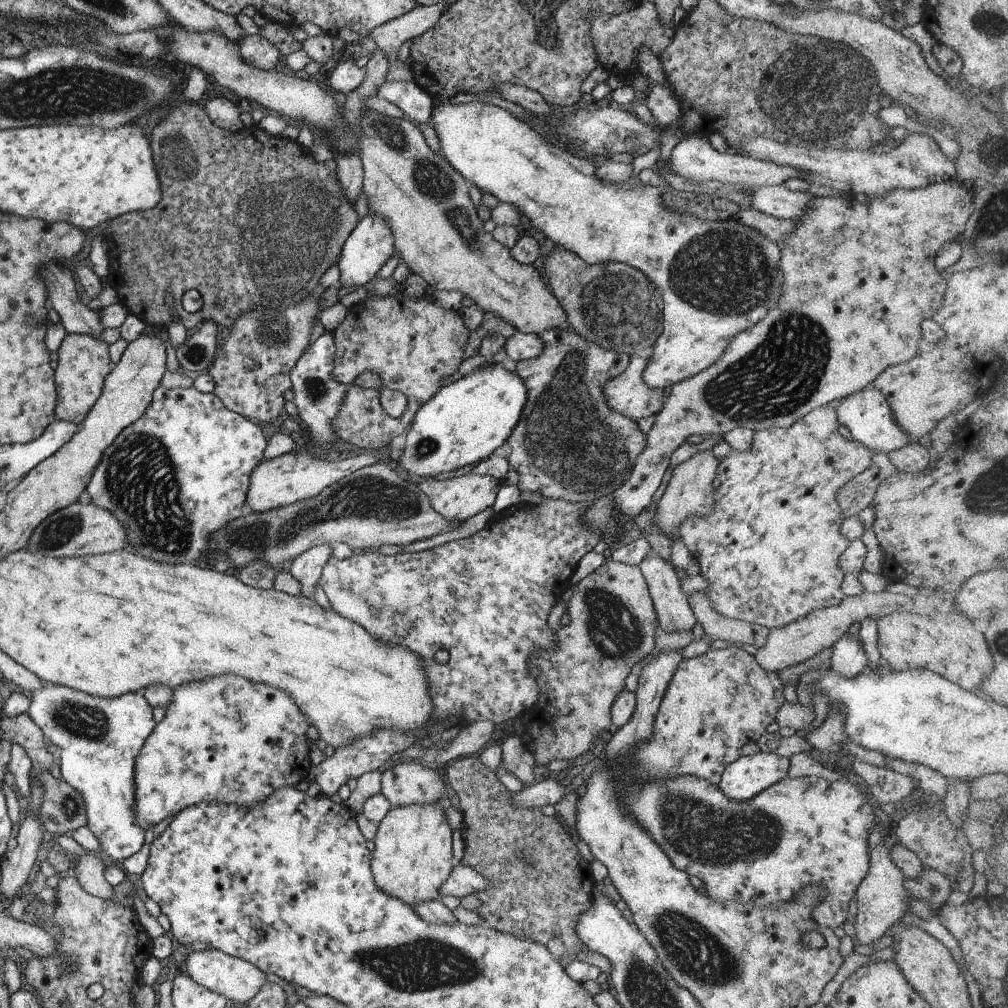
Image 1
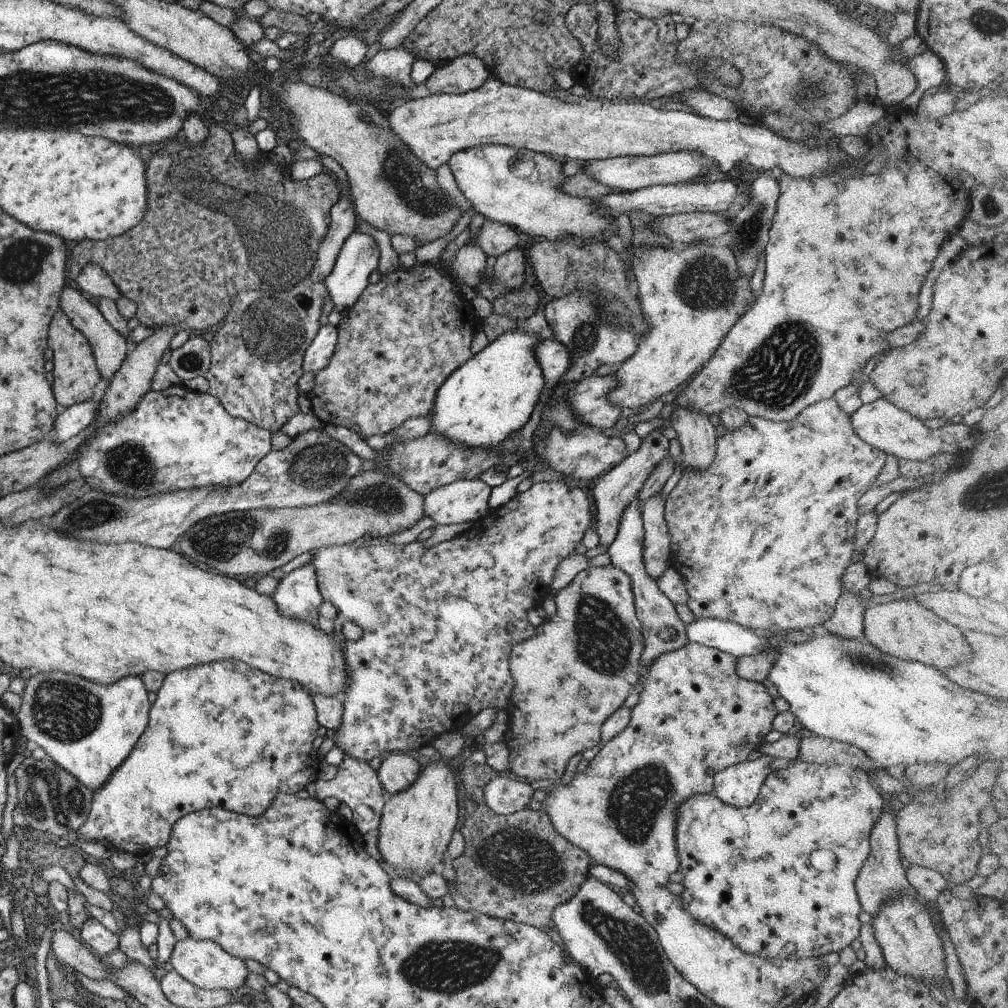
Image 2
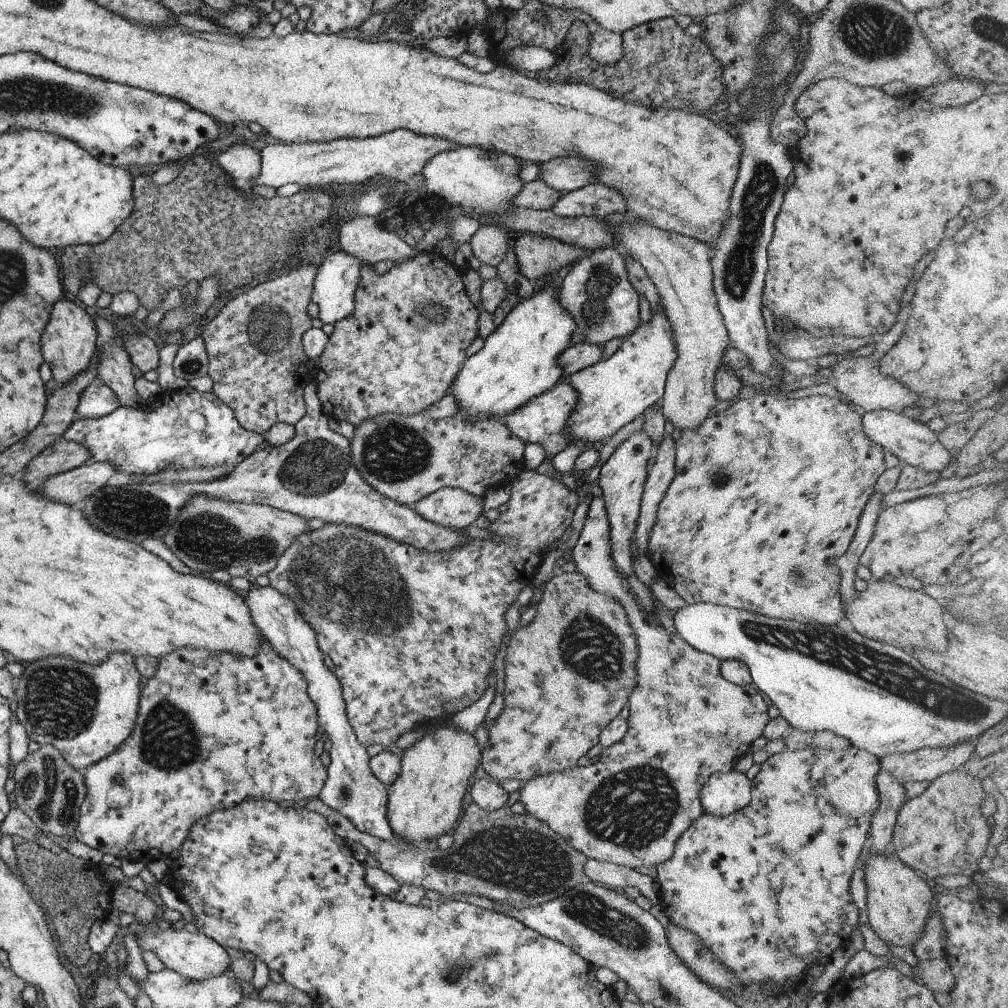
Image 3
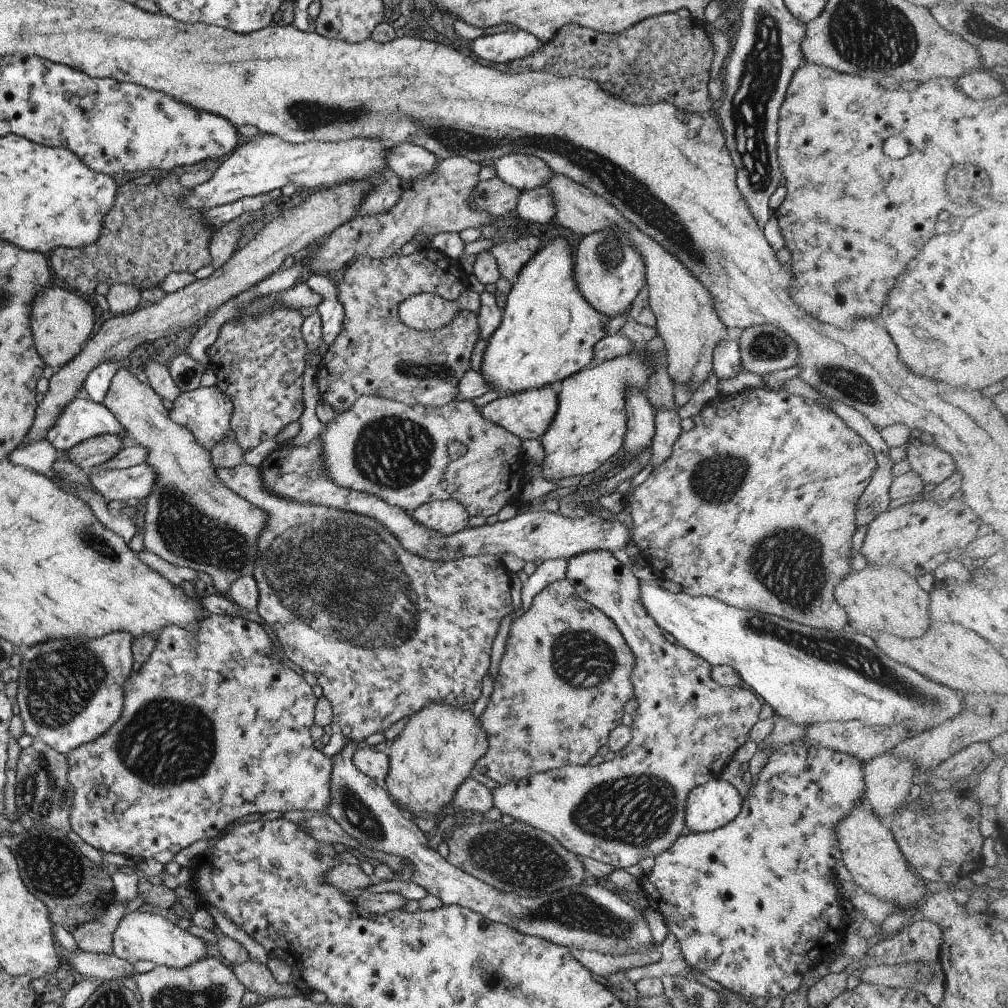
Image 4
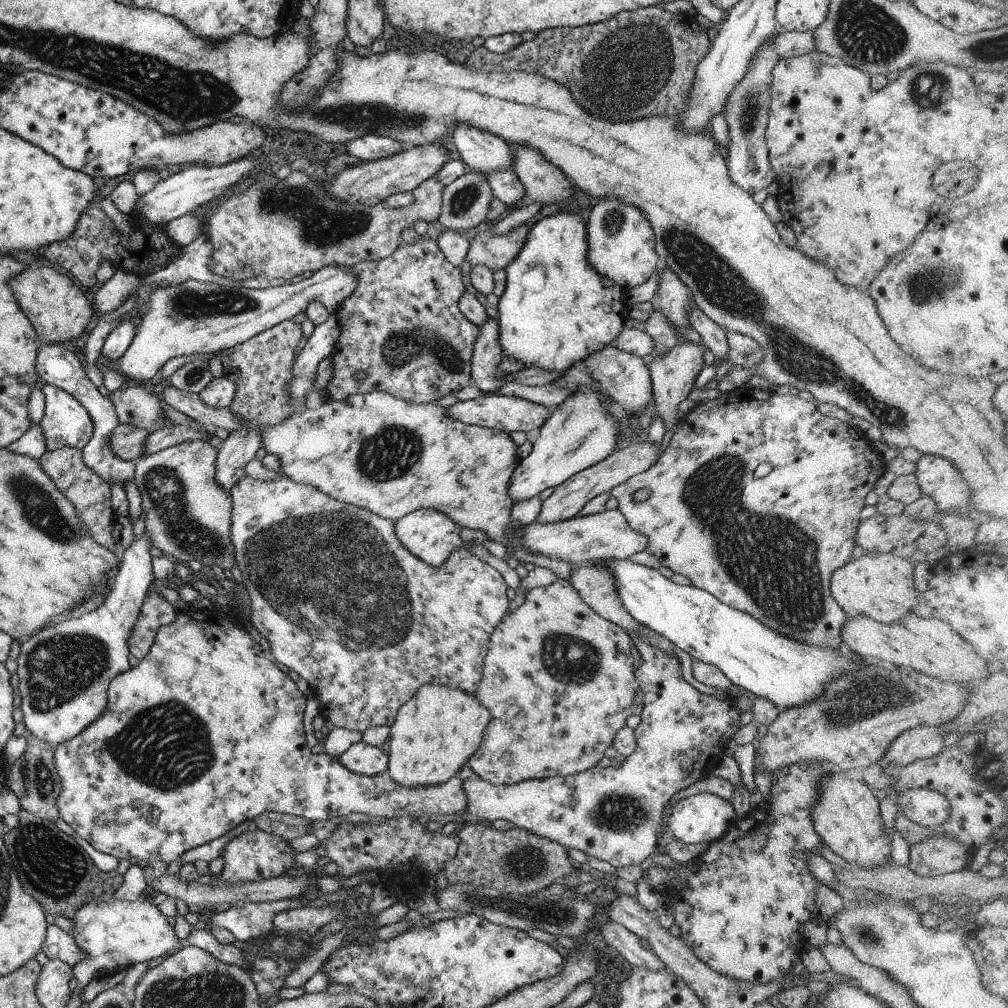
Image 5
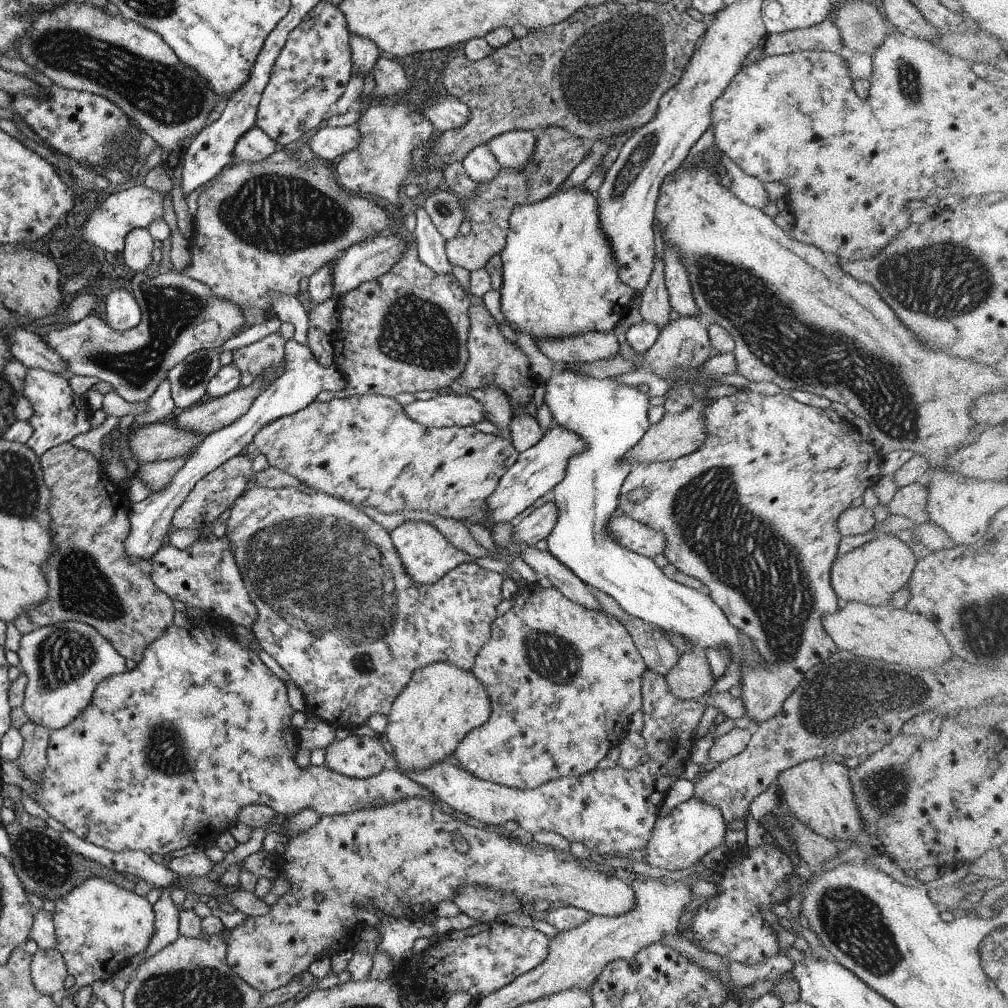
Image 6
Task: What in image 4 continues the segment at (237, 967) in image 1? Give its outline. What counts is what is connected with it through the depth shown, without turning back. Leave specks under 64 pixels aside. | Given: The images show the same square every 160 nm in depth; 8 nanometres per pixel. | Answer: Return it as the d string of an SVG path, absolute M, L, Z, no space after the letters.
M136 910L129 914L123 914L119 919L112 934L111 949L112 955L119 958L125 967L140 961L147 961L172 968L189 966L212 951L203 940L178 928L170 916L137 912Z

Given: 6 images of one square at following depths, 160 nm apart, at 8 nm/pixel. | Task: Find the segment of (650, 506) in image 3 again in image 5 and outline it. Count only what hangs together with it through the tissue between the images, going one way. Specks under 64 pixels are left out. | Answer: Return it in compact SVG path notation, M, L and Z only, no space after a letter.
M687 340L682 341L680 344L673 346L672 350L665 352L663 356L650 356L646 361L648 374L650 378L652 400L655 402L655 413L663 420L665 424L665 431L673 428L675 424L680 422L677 416L677 404L687 398L687 395L693 388L693 382L697 374L705 366L703 360L706 347L703 342L693 343Z

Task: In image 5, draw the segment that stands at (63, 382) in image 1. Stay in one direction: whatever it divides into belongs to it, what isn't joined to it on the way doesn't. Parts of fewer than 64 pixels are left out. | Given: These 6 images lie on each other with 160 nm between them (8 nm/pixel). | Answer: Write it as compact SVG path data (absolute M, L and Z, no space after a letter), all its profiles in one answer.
M39 261L26 266L8 281L9 290L18 308L29 320L33 331L38 335L37 344L49 342L69 342L83 334L85 326L93 316L93 305L87 302L76 286L65 274L61 274L50 264Z

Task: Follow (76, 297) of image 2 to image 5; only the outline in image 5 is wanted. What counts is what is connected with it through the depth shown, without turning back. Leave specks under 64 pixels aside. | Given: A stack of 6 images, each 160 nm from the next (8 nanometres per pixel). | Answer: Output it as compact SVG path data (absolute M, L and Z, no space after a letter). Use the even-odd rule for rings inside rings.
M126 383L123 390L117 388L108 398L115 408L118 425L137 426L151 433L166 424L162 402L159 402L158 395L147 392L144 385ZM203 440L181 442L137 459L134 464L134 484L141 496L141 510L145 512L145 536L149 544L165 556L179 563L214 569L216 573L229 575L235 560L233 546L229 542L230 494L223 492L215 482L216 450Z

